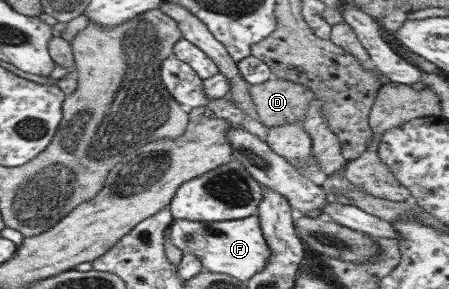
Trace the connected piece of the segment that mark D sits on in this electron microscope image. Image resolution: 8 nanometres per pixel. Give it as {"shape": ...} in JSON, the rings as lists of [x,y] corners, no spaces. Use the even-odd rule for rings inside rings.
{"shape":[[[281,77],[251,84],[250,94],[260,122],[268,129],[296,121],[303,122],[308,105],[315,98],[315,93],[309,87]]]}

